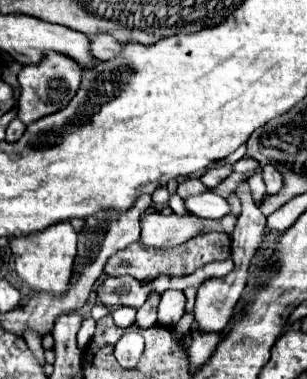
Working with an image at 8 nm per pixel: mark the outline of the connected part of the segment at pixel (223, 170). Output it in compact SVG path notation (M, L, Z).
M214 161L206 173L200 177L200 181L206 185L206 187L216 187L220 181L224 181L230 173L232 173L234 165L232 163L226 163L226 161Z

